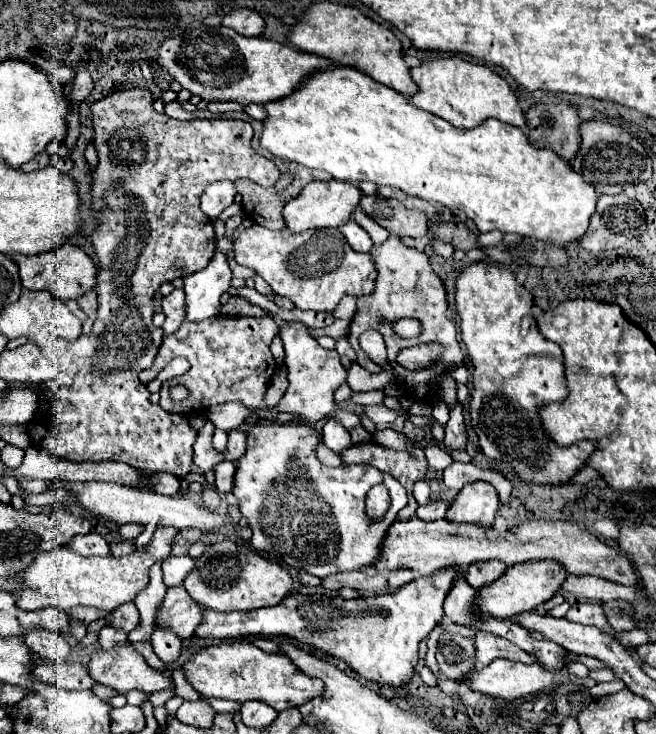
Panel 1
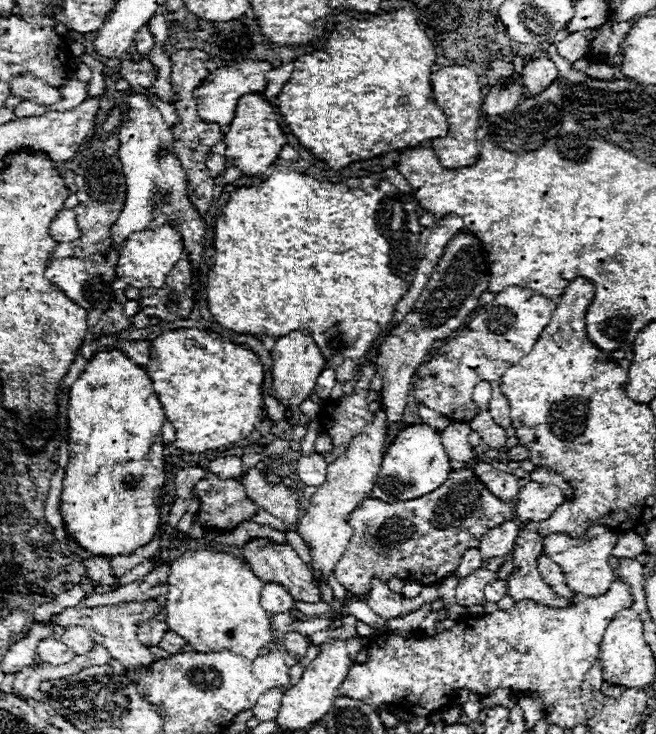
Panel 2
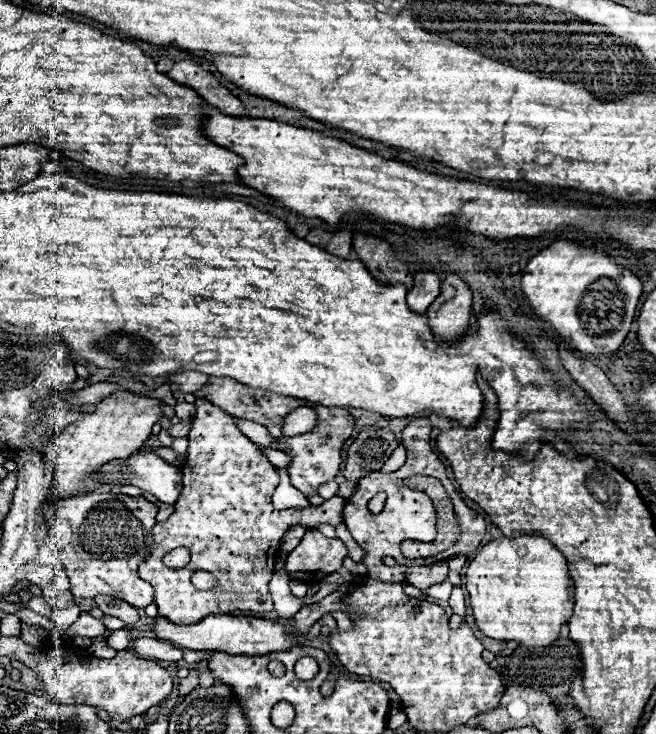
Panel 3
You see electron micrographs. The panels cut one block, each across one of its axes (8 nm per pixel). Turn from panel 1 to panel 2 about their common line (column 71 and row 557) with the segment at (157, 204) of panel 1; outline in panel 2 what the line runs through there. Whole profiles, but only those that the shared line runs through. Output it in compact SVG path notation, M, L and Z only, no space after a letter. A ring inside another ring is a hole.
M458 468L450 472L450 478L446 478L446 482L436 488L434 492L414 498L414 500L406 500L406 502L382 502L378 498L366 498L362 500L362 504L350 514L350 526L354 528L354 536L350 538L350 544L344 552L344 556L340 558L340 562L336 564L336 578L338 582L348 588L354 594L364 594L368 592L368 584L372 576L378 576L382 580L390 580L392 576L398 576L406 582L410 580L418 580L422 584L438 584L442 578L446 578L448 574L454 572L454 568L460 564L462 554L468 548L478 548L482 534L488 528L494 528L506 520L510 520L514 516L514 510L510 504L502 502L500 498L496 498L482 482L480 478L472 472L472 468Z

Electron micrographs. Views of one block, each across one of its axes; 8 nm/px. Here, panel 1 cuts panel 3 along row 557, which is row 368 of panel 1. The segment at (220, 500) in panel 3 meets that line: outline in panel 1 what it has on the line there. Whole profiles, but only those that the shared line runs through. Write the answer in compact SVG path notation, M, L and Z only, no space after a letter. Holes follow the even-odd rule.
M240 316L240 318L212 318L198 324L182 322L182 326L170 334L164 336L164 342L160 346L160 352L152 364L152 368L140 372L140 382L148 384L154 380L162 368L176 356L186 356L192 368L162 384L160 390L160 406L168 412L182 412L188 414L190 410L202 412L210 408L212 404L224 404L224 402L242 402L248 410L268 410L264 396L268 390L268 384L276 372L276 360L270 352L272 338L278 334L278 326L272 318L252 318L252 316ZM174 386L186 386L190 396L186 400L172 400L170 390Z

